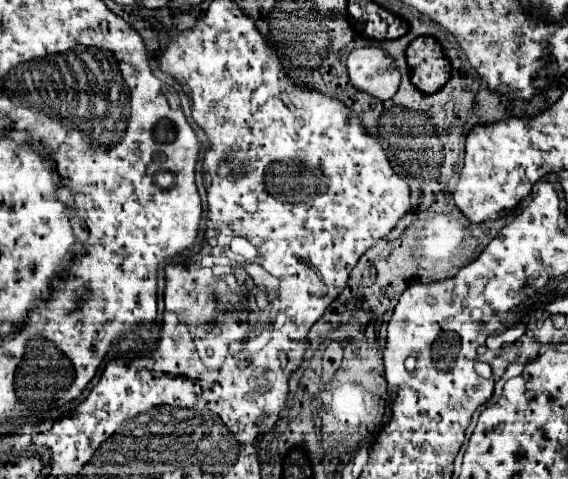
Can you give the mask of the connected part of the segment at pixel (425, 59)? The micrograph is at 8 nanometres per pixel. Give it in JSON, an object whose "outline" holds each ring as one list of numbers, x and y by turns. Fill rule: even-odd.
{"outline":[[419,36,411,42,407,64,411,68,411,82,425,94,441,90,451,76,451,62,433,36]]}

